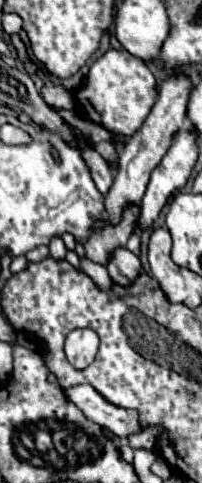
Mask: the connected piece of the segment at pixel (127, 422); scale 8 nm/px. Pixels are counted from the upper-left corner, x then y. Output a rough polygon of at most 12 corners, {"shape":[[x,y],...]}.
{"shape":[[91,385],[65,393],[87,419],[119,437],[139,431],[133,409],[109,403]]}

